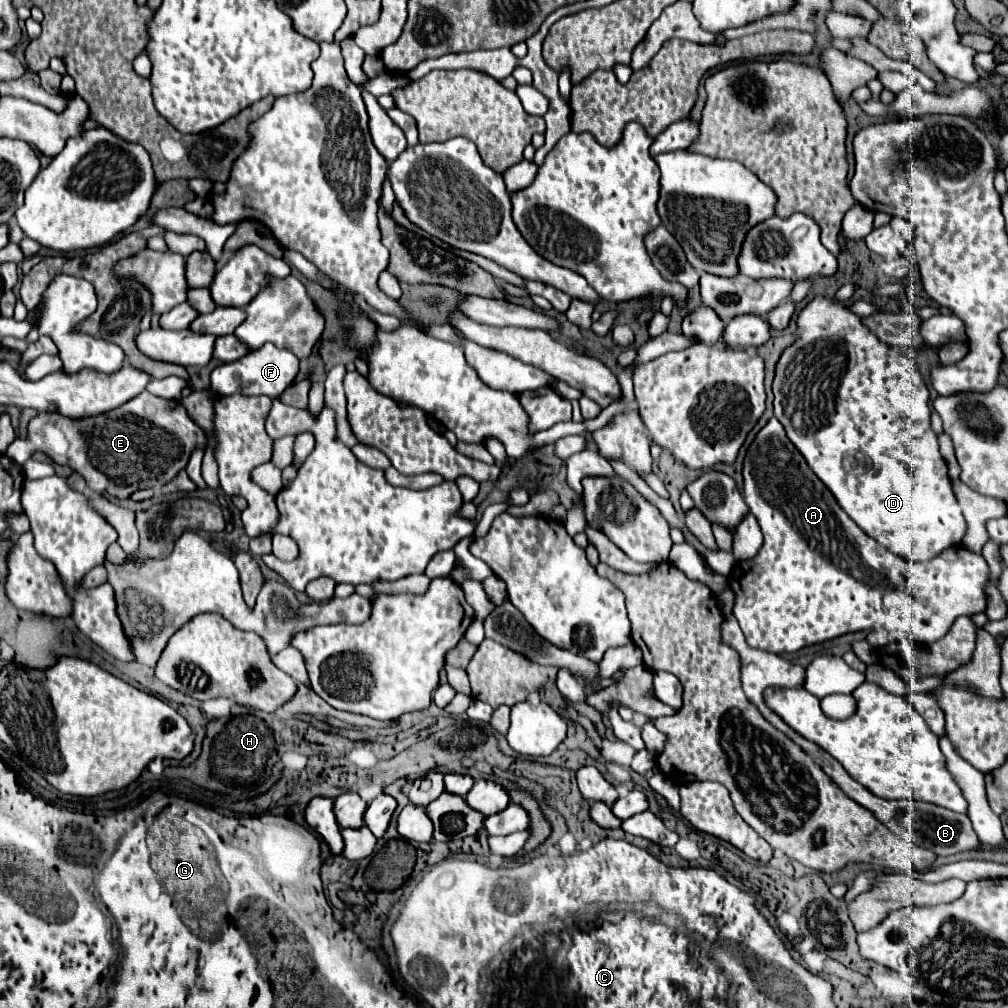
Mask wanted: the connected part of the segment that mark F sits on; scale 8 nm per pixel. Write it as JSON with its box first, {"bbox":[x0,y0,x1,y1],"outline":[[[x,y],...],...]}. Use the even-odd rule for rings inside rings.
{"bbox":[210,344,298,398],"outline":[[[264,344],[258,352],[248,352],[236,362],[216,366],[210,374],[210,392],[214,394],[244,394],[244,396],[270,396],[280,398],[284,390],[294,384],[298,374],[298,358],[292,352],[278,350],[274,344]]]}

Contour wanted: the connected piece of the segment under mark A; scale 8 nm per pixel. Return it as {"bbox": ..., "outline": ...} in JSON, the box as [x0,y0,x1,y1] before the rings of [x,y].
{"bbox":[728,418,990,654],"outline":[[[770,418],[770,422],[758,432],[752,446],[748,448],[746,458],[744,458],[742,476],[744,476],[744,492],[742,492],[742,496],[744,496],[744,502],[748,504],[750,512],[758,518],[758,524],[760,524],[762,534],[764,534],[764,546],[760,548],[756,558],[738,562],[732,568],[732,574],[728,576],[728,584],[736,592],[734,616],[740,622],[740,628],[742,628],[742,632],[746,636],[746,642],[752,648],[774,652],[774,654],[788,654],[788,652],[796,652],[796,650],[800,650],[804,646],[810,646],[810,644],[818,644],[818,642],[824,642],[824,640],[838,638],[838,636],[848,634],[848,632],[876,630],[876,628],[884,628],[892,638],[898,638],[898,640],[900,638],[910,638],[914,644],[930,644],[930,642],[936,642],[938,638],[942,638],[950,630],[950,626],[954,624],[954,620],[958,616],[972,616],[972,614],[978,614],[978,612],[986,610],[984,586],[990,580],[990,568],[988,568],[986,560],[982,558],[982,554],[970,552],[964,546],[950,546],[940,556],[932,558],[930,562],[910,562],[910,560],[906,560],[902,556],[892,554],[890,550],[880,546],[874,538],[870,538],[850,516],[846,516],[846,512],[834,500],[832,492],[822,484],[822,480],[818,480],[818,476],[814,476],[814,472],[810,470],[806,460],[802,460],[802,456],[798,456],[798,450],[794,448],[794,444],[790,444],[790,440],[786,440],[786,434],[782,432],[782,424],[778,424],[776,418]]]}

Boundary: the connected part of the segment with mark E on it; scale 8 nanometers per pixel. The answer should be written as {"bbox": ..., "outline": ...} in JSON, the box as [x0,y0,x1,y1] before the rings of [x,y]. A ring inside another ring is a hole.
{"bbox":[6,390,210,500],"outline":[[[148,390],[140,392],[136,398],[122,404],[120,408],[116,408],[112,412],[106,412],[102,416],[94,416],[90,420],[72,422],[72,420],[66,420],[64,416],[54,414],[54,424],[48,424],[48,422],[52,422],[52,416],[38,414],[28,426],[28,436],[26,438],[17,437],[8,447],[6,455],[22,466],[32,456],[32,452],[44,450],[44,442],[48,446],[48,456],[50,456],[50,452],[66,454],[68,452],[68,440],[70,440],[70,456],[58,456],[60,460],[54,460],[54,462],[62,464],[62,466],[70,466],[74,472],[82,474],[88,488],[92,488],[94,492],[100,492],[100,494],[106,492],[106,494],[112,494],[120,500],[126,500],[128,496],[132,496],[138,490],[144,490],[144,488],[154,488],[156,490],[156,488],[172,482],[178,476],[178,472],[186,468],[186,464],[190,460],[190,454],[196,448],[206,450],[208,440],[210,440],[210,434],[198,422],[194,422],[190,418],[188,410],[180,402],[158,398],[158,396],[150,394]]]}

